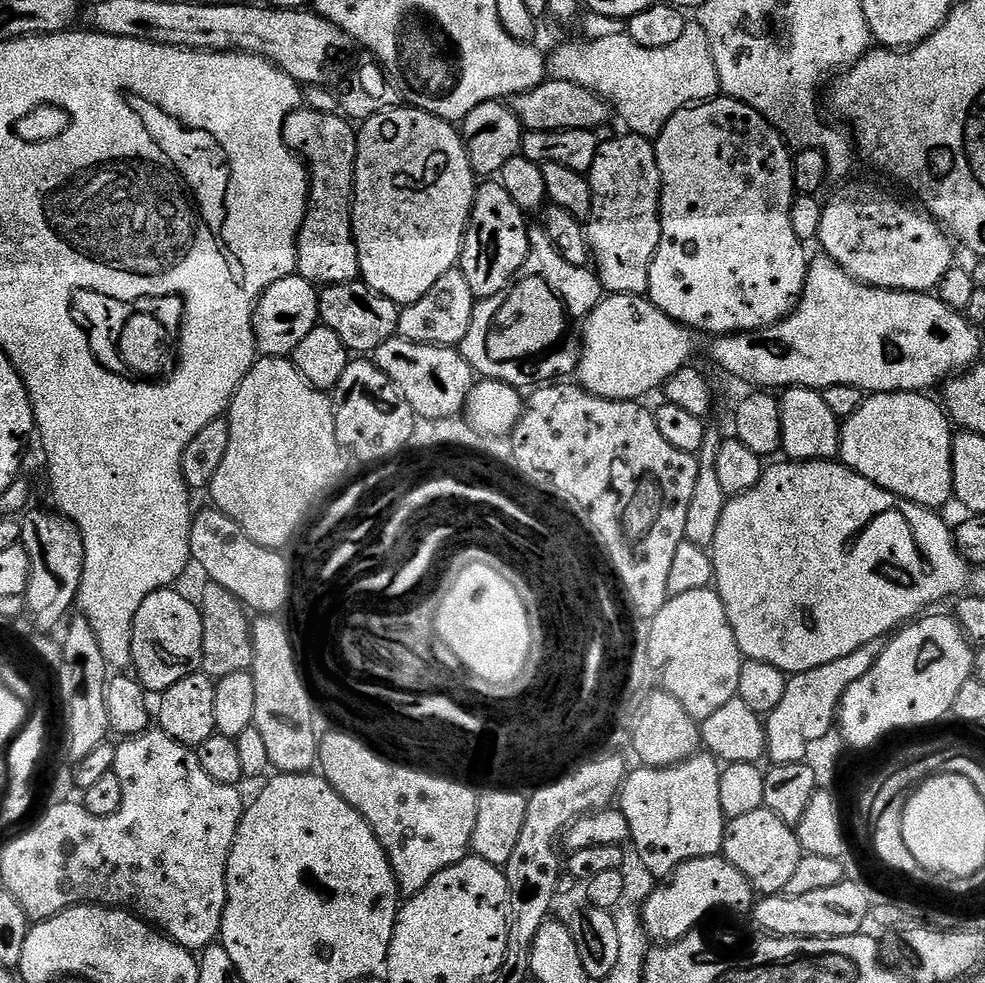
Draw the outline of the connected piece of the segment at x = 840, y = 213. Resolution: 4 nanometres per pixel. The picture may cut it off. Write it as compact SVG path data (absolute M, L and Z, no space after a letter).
M852 183L837 187L824 204L818 237L823 255L872 288L926 293L939 289L942 278L954 266L951 235L915 203L907 204L868 184Z

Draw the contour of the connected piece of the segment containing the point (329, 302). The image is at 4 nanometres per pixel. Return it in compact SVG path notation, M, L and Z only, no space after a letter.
M362 282L351 284L330 284L319 289L320 324L334 330L338 338L352 354L375 353L382 342L397 335L396 323L400 317L400 308L393 300L379 296Z

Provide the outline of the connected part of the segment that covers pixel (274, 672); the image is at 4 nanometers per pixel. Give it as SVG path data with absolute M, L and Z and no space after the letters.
M261 615L259 618L253 619L250 624L250 633L252 641L252 663L250 671L252 674L252 693L254 694L254 718L252 719L252 727L258 730L258 734L262 734L262 739L266 745L266 754L268 755L268 763L277 773L283 774L286 772L312 772L318 764L318 746L313 744L311 736L312 726L309 719L314 715L314 696L310 691L309 685L304 685L304 680L300 677L300 668L296 665L296 652L292 649L292 640L290 636L290 628L283 626L280 628L278 624L273 624L272 620L266 616Z

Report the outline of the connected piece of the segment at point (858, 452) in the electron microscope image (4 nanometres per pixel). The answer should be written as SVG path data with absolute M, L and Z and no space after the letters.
M874 392L865 395L862 406L854 410L854 414L843 417L840 426L840 454L839 463L845 464L850 470L854 470L862 478L874 482L882 490L892 492L895 496L901 496L902 499L908 500L911 504L920 504L924 508L933 510L943 509L943 504L947 500L953 499L952 495L952 438L954 435L954 424L950 419L947 411L939 403L936 404L931 400L931 395L923 392Z

